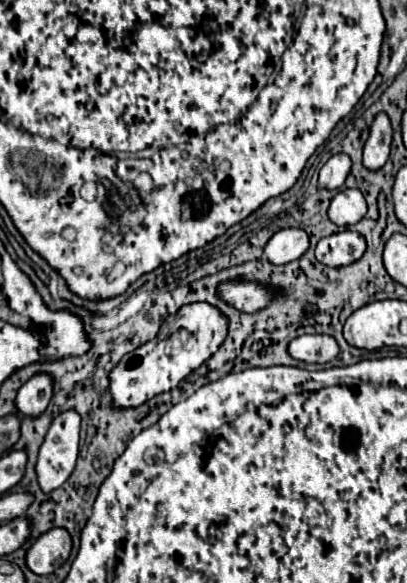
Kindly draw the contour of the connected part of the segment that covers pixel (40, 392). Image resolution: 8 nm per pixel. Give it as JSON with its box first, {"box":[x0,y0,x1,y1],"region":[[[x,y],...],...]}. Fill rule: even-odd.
{"box":[17,375,53,417],"region":[[[33,375],[19,389],[17,409],[19,409],[21,415],[37,417],[47,409],[51,395],[53,395],[53,379],[51,379],[51,375]]]}

